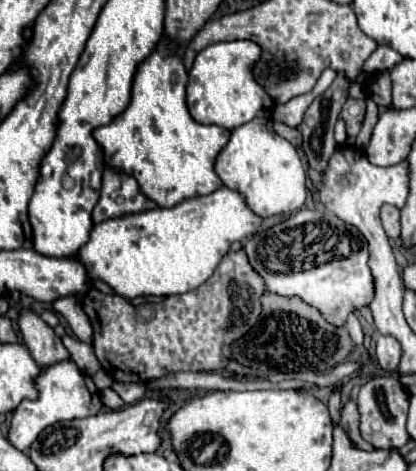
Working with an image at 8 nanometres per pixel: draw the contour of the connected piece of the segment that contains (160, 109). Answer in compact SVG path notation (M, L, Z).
M160 40L154 54L138 66L128 108L110 124L94 130L94 138L104 150L104 162L136 176L140 190L162 208L172 208L184 198L204 196L222 188L214 164L230 140L230 130L192 120L184 98L186 82L188 74L182 58L174 54L168 40Z

